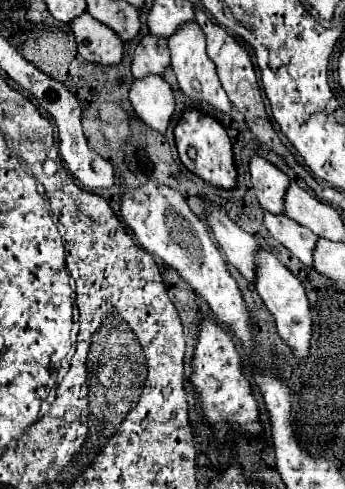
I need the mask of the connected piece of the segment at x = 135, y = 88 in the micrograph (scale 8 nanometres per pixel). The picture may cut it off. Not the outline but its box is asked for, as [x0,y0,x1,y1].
[130,77,174,133]

